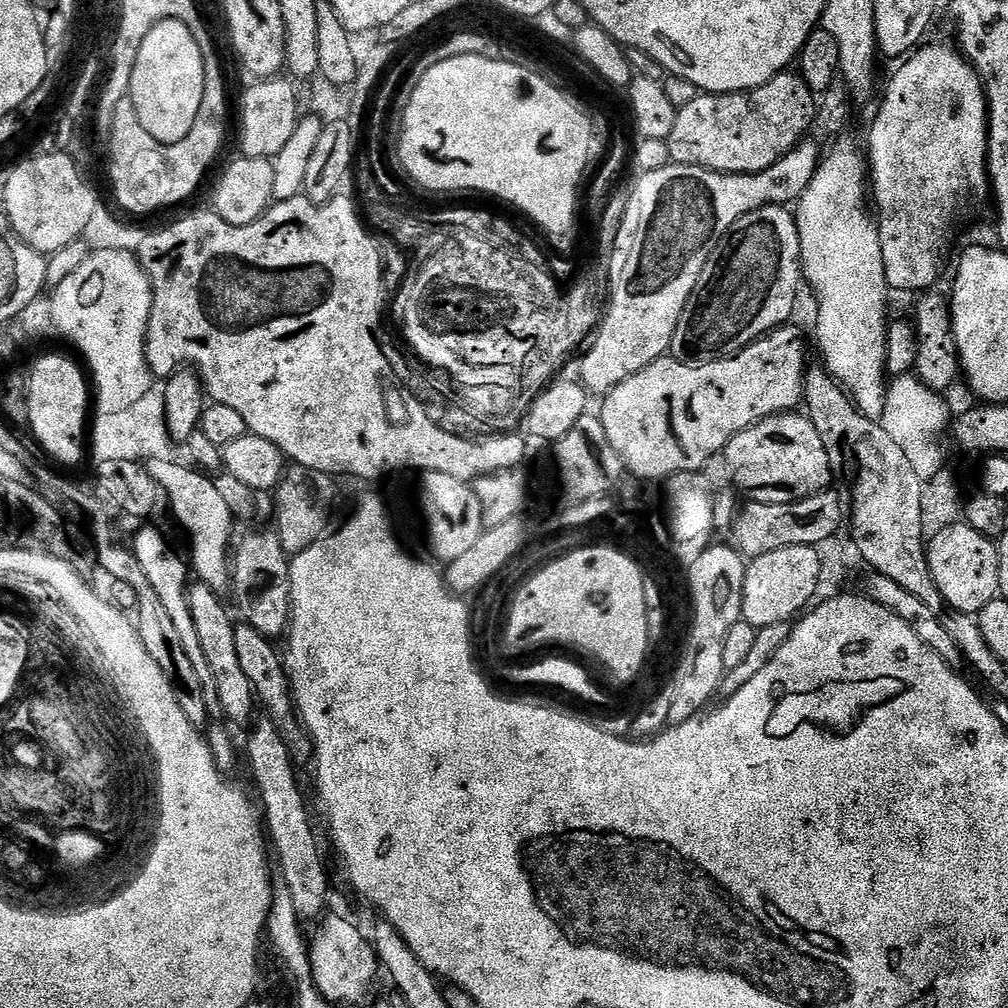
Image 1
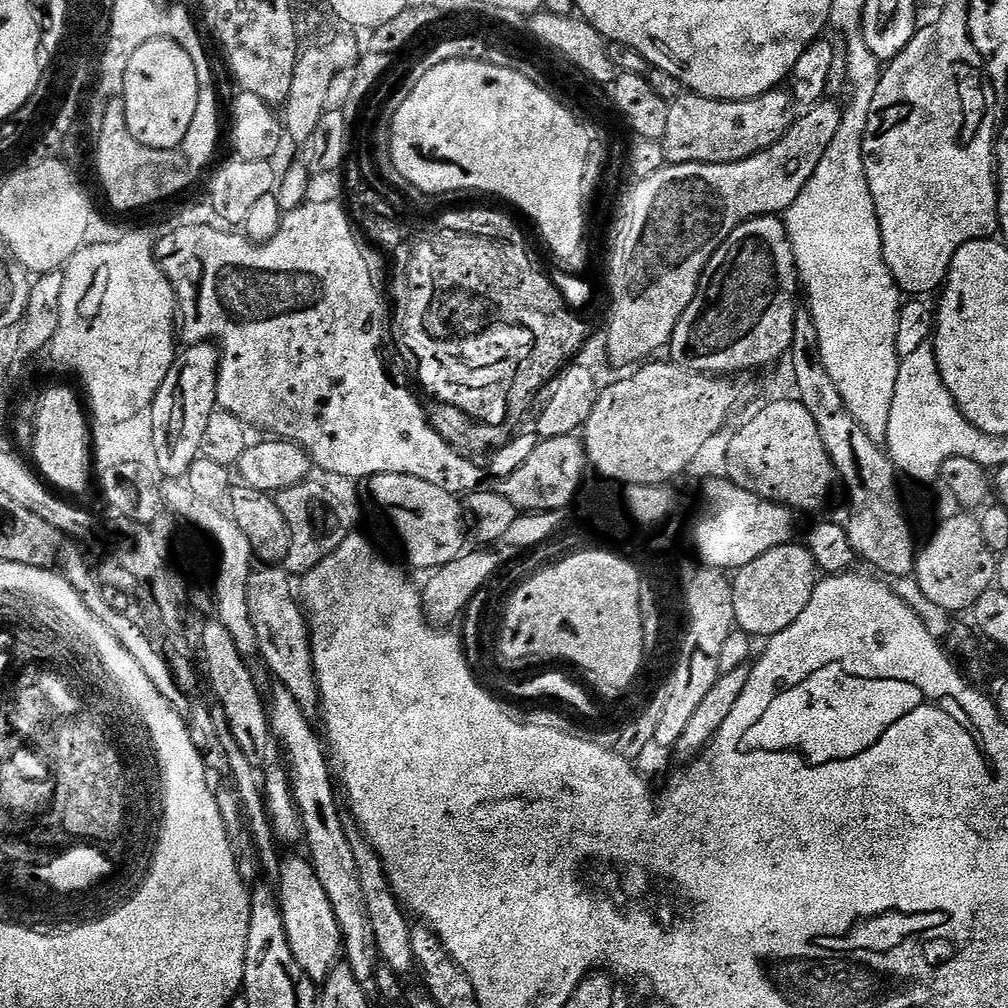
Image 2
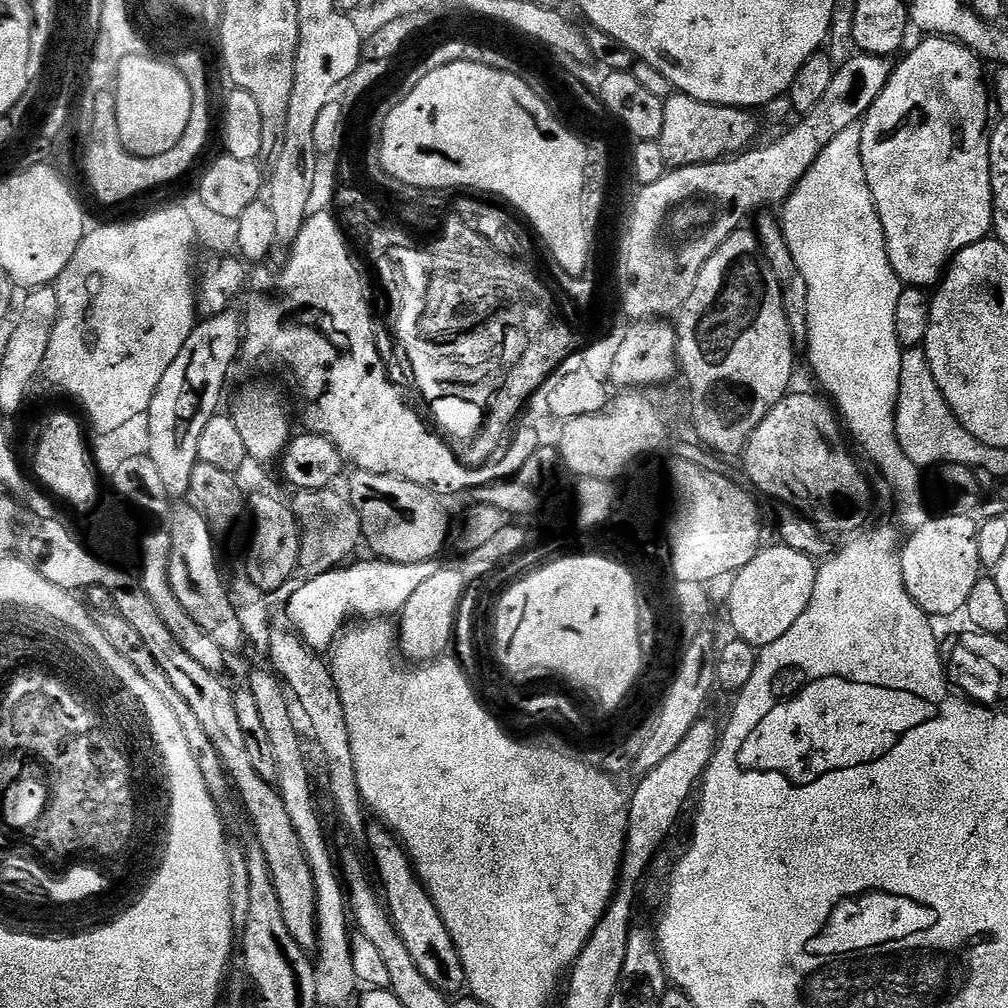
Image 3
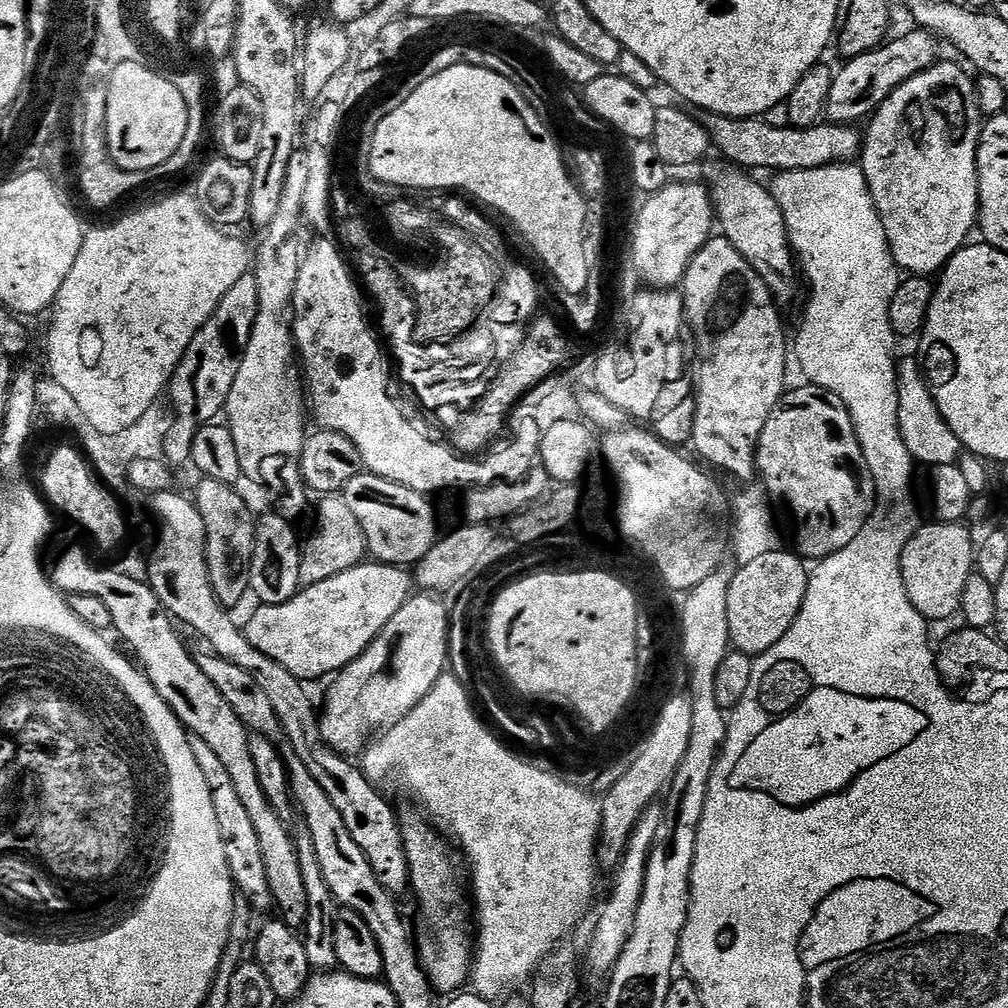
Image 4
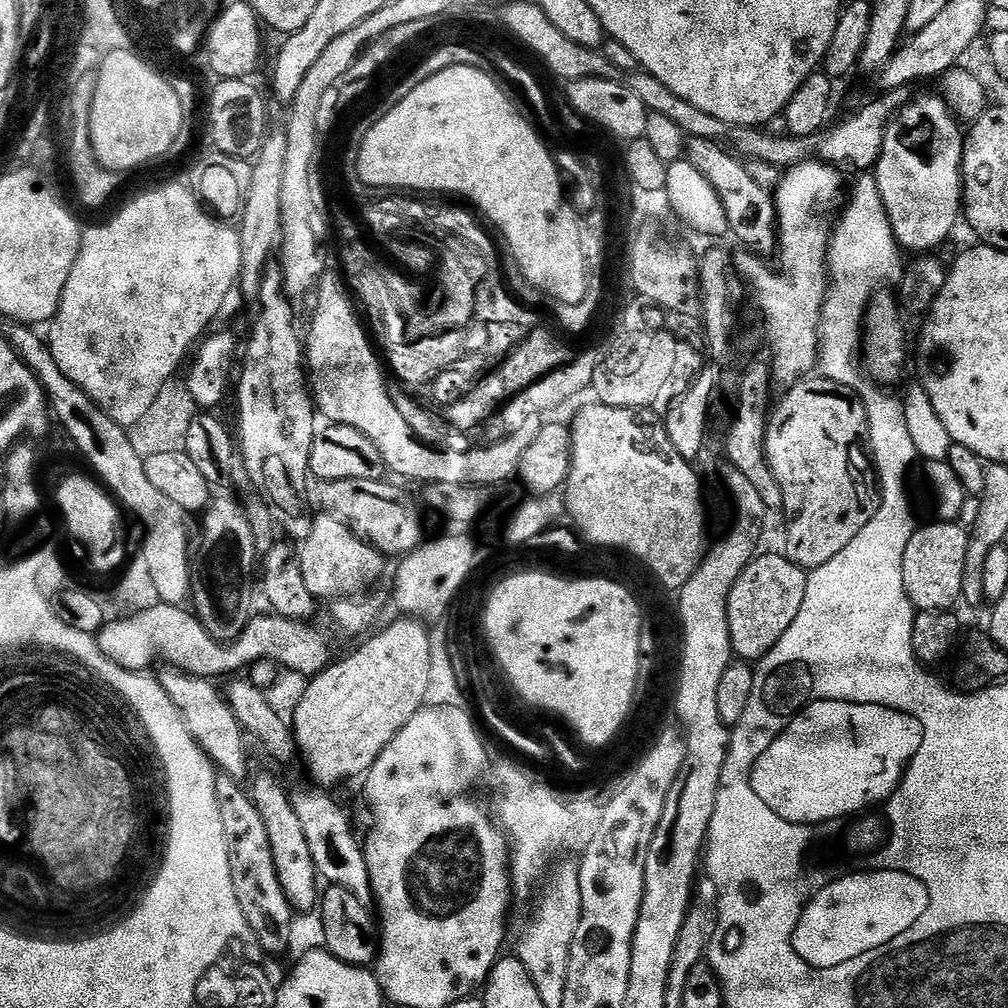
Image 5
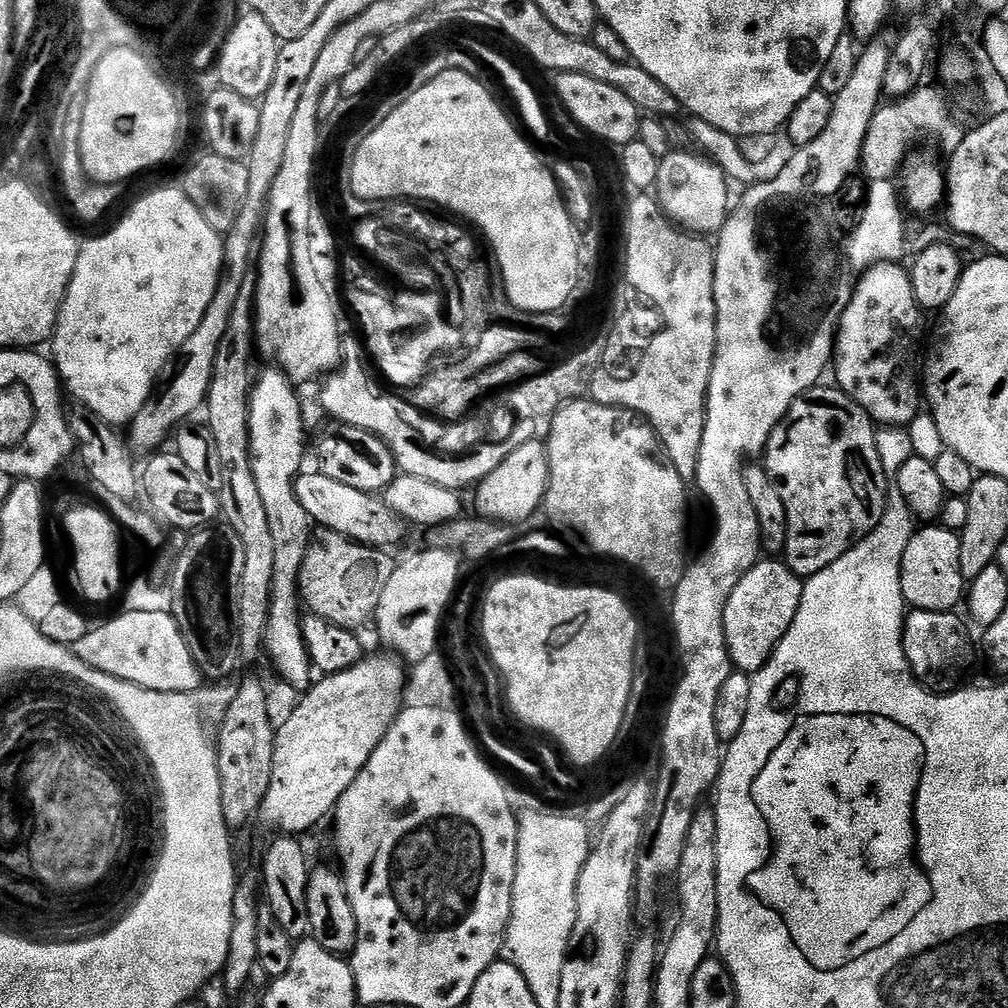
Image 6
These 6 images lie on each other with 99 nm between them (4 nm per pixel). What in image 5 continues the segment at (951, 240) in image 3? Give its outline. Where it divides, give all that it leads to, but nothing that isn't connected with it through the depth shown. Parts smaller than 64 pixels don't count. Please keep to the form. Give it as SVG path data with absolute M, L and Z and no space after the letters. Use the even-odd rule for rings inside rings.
M943 95L912 98L888 123L881 156L878 158L874 175L878 194L886 206L888 221L896 243L901 249L908 248L912 254L932 254L939 244L944 244L952 236L956 223L961 223L964 207L964 142L965 129L952 111L949 101Z

